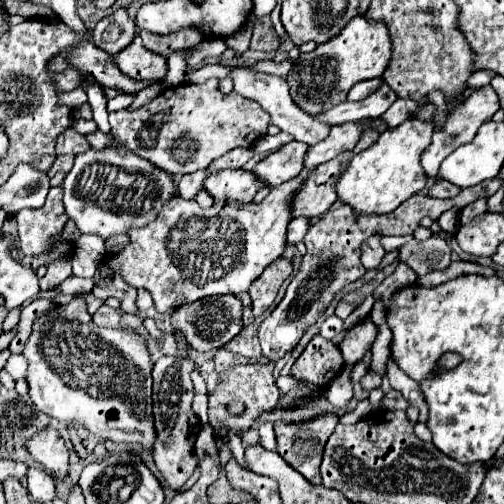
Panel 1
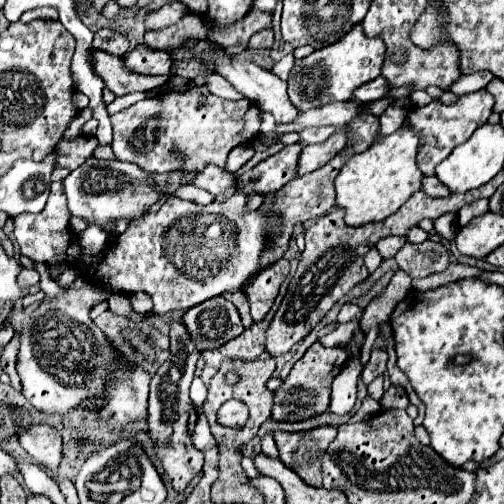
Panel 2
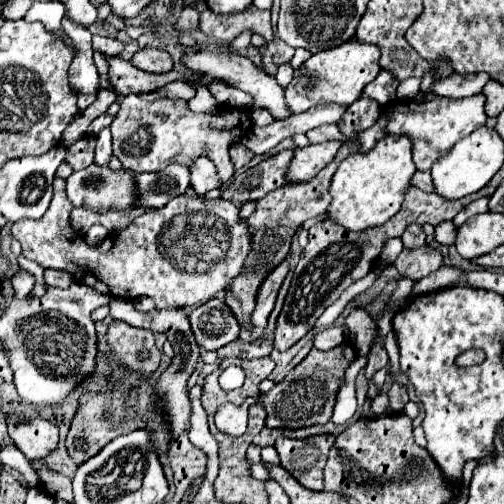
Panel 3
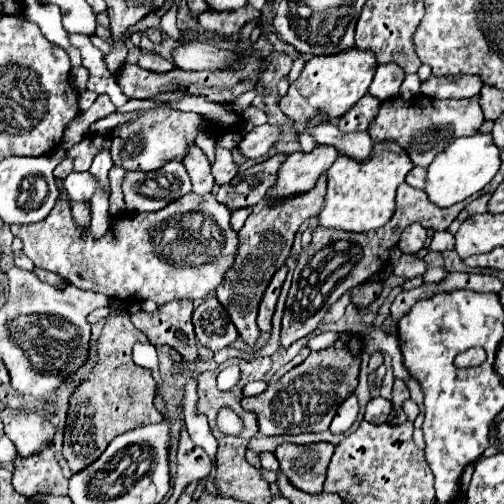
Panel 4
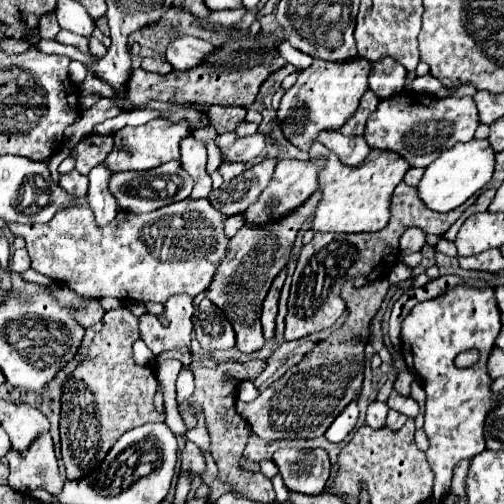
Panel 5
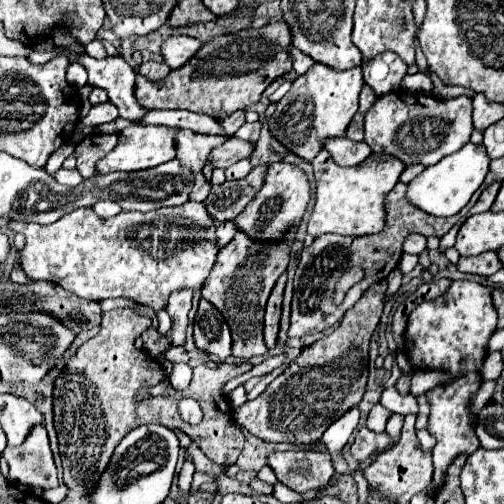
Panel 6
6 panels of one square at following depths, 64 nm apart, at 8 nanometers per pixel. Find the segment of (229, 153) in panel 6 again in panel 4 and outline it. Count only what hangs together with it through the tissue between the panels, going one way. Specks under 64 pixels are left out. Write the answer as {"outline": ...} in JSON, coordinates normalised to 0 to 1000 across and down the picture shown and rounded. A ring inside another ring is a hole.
{"outline":[[[512,250],[504,254],[496,266],[488,266],[480,274],[480,282],[472,286],[472,298],[480,302],[480,310],[488,313],[516,313],[532,302],[532,294],[552,278],[552,250]]]}

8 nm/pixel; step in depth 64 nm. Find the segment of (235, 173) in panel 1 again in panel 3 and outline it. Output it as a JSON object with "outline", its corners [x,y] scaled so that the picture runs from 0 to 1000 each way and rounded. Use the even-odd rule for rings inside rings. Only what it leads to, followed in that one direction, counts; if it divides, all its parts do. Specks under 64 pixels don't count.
{"outline":[[[397,310],[397,313],[389,313],[389,317],[377,325],[377,349],[381,349],[381,373],[385,373],[389,385],[397,385],[397,389],[405,389],[409,381],[440,369],[440,365],[433,361],[429,333],[425,333],[421,317],[409,313],[409,310]]]}

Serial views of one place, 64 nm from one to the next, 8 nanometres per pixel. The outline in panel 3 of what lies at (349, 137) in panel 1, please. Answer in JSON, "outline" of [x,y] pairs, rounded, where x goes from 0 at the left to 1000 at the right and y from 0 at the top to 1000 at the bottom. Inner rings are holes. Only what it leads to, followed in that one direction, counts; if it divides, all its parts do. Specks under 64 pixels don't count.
{"outline":[[[667,278],[619,286],[611,294],[591,294],[567,341],[567,365],[595,365],[619,357],[619,349],[627,349],[643,329],[663,317],[671,298],[675,286],[667,286]]]}

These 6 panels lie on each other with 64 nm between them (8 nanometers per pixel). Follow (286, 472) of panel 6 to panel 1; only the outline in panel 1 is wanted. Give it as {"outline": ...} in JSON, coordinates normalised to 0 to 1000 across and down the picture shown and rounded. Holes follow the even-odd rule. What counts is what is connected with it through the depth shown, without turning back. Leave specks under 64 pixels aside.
{"outline":[[[647,821],[603,841],[563,841],[563,837],[544,841],[552,901],[611,956],[639,960],[635,948],[639,897],[667,841],[671,829],[663,821]]]}

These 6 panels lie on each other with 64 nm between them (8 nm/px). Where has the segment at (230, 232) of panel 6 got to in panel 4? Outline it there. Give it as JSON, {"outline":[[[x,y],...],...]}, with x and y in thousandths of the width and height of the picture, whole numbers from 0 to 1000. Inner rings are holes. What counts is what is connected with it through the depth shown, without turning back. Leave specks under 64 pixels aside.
{"outline":[[[480,413],[480,417],[472,417],[472,421],[460,421],[456,448],[460,448],[460,456],[464,456],[464,460],[472,460],[472,456],[484,448],[488,433],[496,429],[496,421],[500,421],[500,417],[492,417],[492,413]]]}

